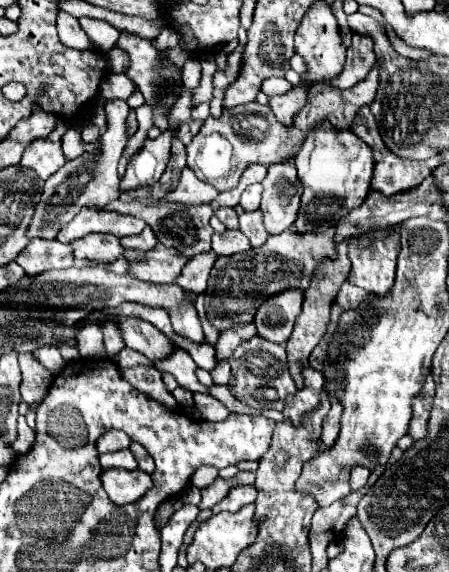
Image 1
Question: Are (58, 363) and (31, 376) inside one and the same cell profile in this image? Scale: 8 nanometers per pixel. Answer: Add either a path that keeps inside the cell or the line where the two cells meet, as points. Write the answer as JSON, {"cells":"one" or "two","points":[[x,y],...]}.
{"cells":"two","points":[[33,353],[35,355],[35,358],[39,360],[39,362],[44,367],[47,367],[48,371],[51,371],[53,373],[53,376],[55,376]]}

